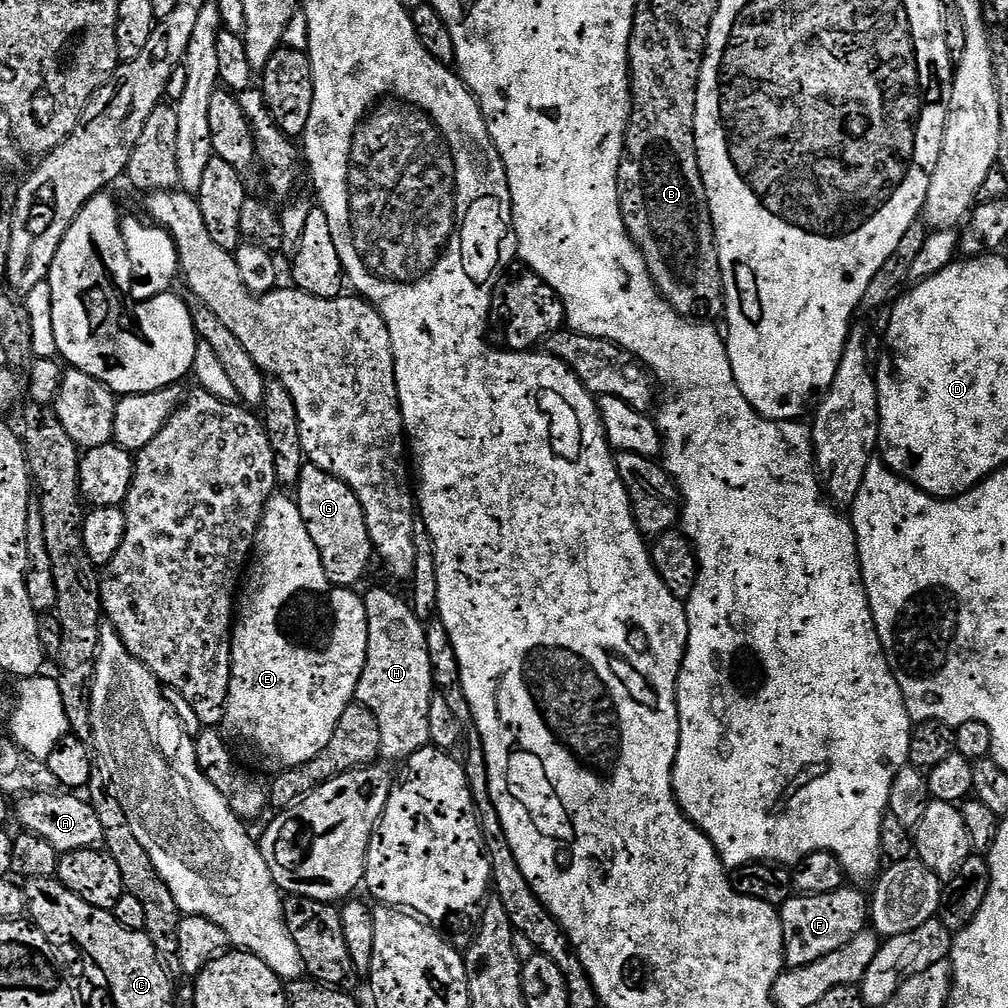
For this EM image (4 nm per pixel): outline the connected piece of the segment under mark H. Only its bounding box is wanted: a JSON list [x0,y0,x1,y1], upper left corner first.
[355,588,432,761]

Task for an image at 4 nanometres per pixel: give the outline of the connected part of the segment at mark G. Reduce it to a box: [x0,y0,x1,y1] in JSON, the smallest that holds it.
[294,462,374,588]

